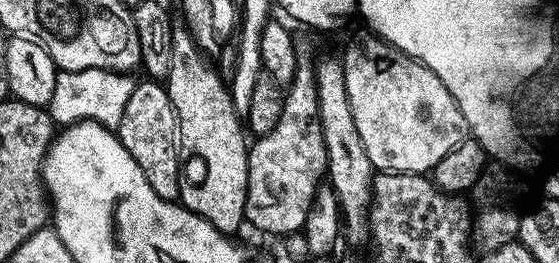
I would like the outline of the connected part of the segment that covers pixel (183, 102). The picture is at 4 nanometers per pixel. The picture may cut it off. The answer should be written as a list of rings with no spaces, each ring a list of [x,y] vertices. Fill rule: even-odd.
[[[184,25],[173,28],[171,48],[171,72],[167,79],[169,99],[177,117],[177,137],[181,156],[181,179],[179,188],[180,205],[187,207],[192,214],[207,220],[220,234],[236,235],[236,230],[245,222],[245,201],[247,200],[247,172],[249,171],[249,146],[246,131],[243,129],[242,115],[233,106],[226,79],[221,79],[213,71],[213,66],[204,58],[202,47],[197,45],[192,34]]]

